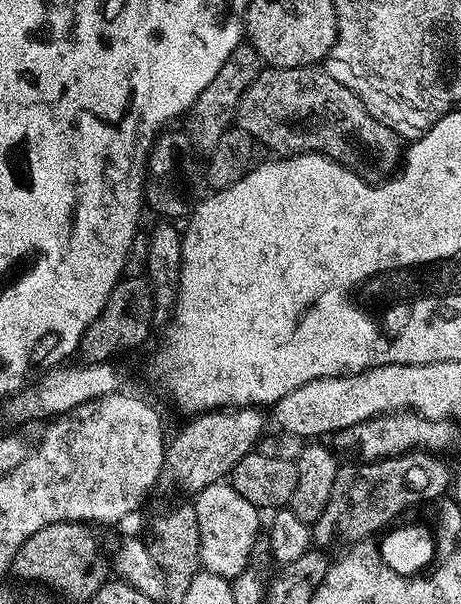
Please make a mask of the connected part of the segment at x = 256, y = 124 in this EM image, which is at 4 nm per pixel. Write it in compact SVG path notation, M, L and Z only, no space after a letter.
M320 65L262 69L261 75L249 85L247 92L243 92L235 122L251 136L257 137L266 151L281 156L322 154L343 164L348 170L356 170L366 180L388 179L398 169L403 158L401 138L397 135L400 133L369 115L369 110L359 100L359 96L355 96L351 88L343 88L343 84L339 84L339 80L335 80L335 76L328 74Z

